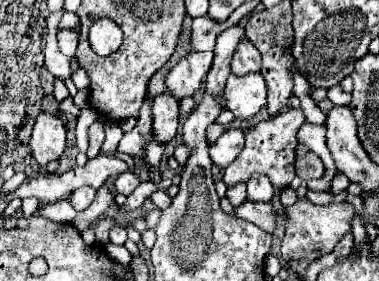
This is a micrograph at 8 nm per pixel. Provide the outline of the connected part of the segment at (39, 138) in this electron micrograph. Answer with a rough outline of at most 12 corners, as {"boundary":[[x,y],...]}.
{"boundary":[[38,114],[28,146],[40,166],[66,146],[60,116]]}

